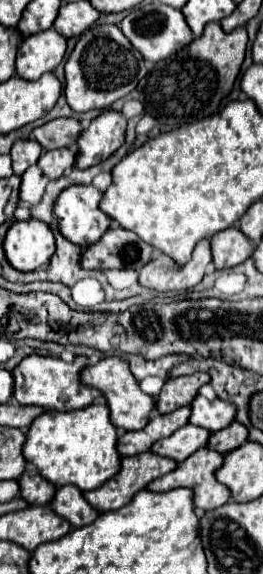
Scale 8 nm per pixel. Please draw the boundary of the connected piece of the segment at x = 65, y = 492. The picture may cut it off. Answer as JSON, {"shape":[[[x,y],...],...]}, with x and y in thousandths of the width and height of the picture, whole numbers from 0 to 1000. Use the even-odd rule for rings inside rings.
{"shape":[[[236,847],[213,854],[205,868],[190,871],[190,885],[251,902],[274,920],[304,920],[304,916],[335,916],[342,909],[357,909],[373,902],[373,889],[357,889],[319,868],[312,868],[312,854],[297,854],[289,847]]]}

